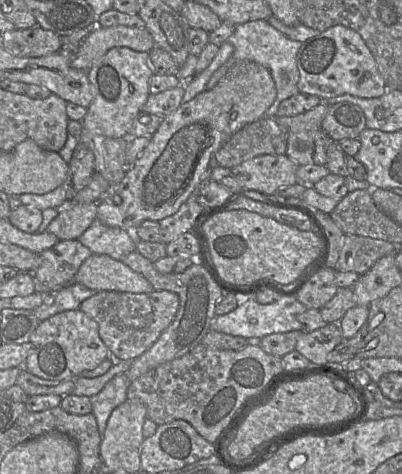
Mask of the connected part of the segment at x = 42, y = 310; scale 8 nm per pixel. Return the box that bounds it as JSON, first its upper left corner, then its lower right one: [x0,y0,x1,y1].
[33,283,97,321]

